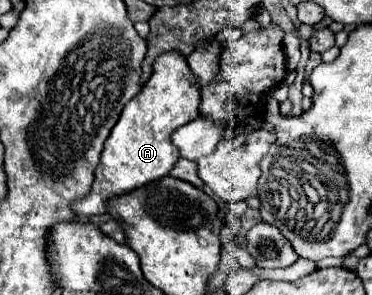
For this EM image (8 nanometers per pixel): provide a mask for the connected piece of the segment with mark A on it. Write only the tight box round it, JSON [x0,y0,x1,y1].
[72,52,200,218]

